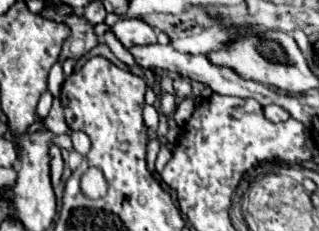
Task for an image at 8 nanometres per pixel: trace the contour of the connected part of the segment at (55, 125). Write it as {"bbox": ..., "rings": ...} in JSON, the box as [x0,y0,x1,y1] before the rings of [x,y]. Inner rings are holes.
{"bbox":[30,103,68,135],"rings":[[[58,103],[58,105],[52,105],[50,115],[46,117],[46,121],[44,121],[44,123],[36,121],[36,123],[30,127],[30,133],[36,131],[36,129],[44,129],[44,127],[50,129],[54,135],[62,135],[62,133],[68,131],[68,125],[66,125],[66,121],[64,121],[64,111],[62,111],[62,105],[60,105],[60,103]]]}

